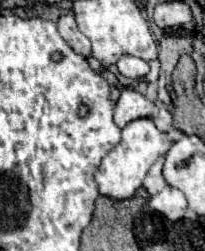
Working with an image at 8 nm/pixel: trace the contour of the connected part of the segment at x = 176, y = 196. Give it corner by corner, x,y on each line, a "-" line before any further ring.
165,186
159,194
151,196
149,204
147,204
151,210
163,214
167,220
181,220
187,212
187,200
185,200
185,194
177,188
171,188
171,186

